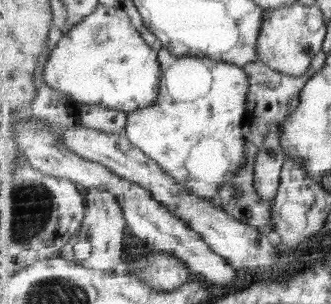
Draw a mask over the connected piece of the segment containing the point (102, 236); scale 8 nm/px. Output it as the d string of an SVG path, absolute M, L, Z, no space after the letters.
M96 186L84 190L86 198L86 217L80 230L68 242L66 247L58 253L68 261L80 263L84 267L96 268L97 270L113 271L113 268L125 257L124 252L124 229L126 229L127 221L124 216L124 208L118 202L114 192L108 192L106 188Z

